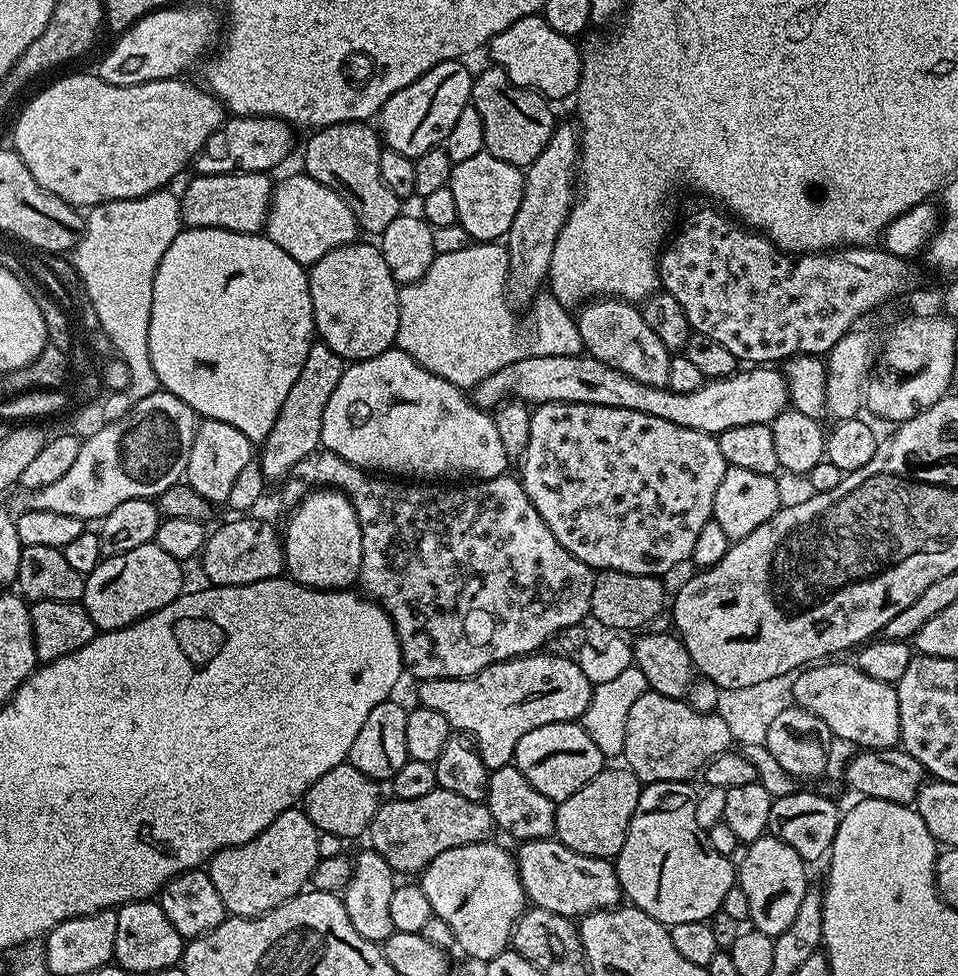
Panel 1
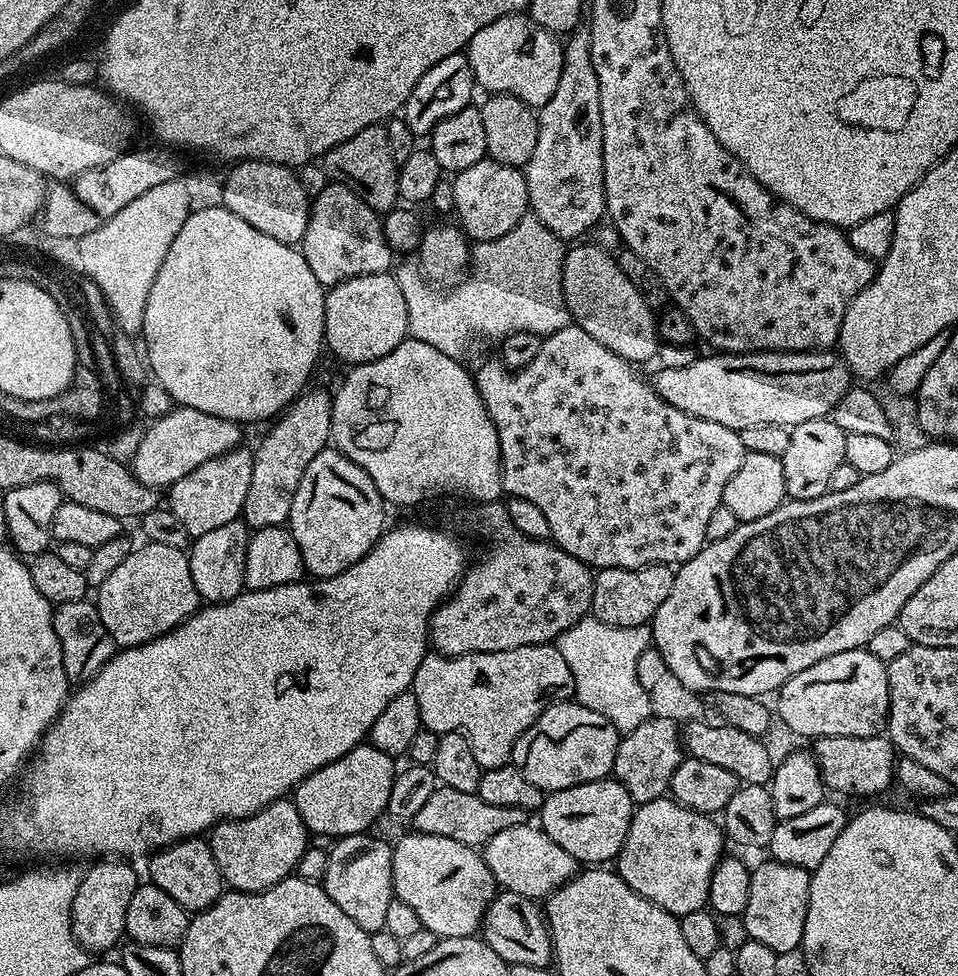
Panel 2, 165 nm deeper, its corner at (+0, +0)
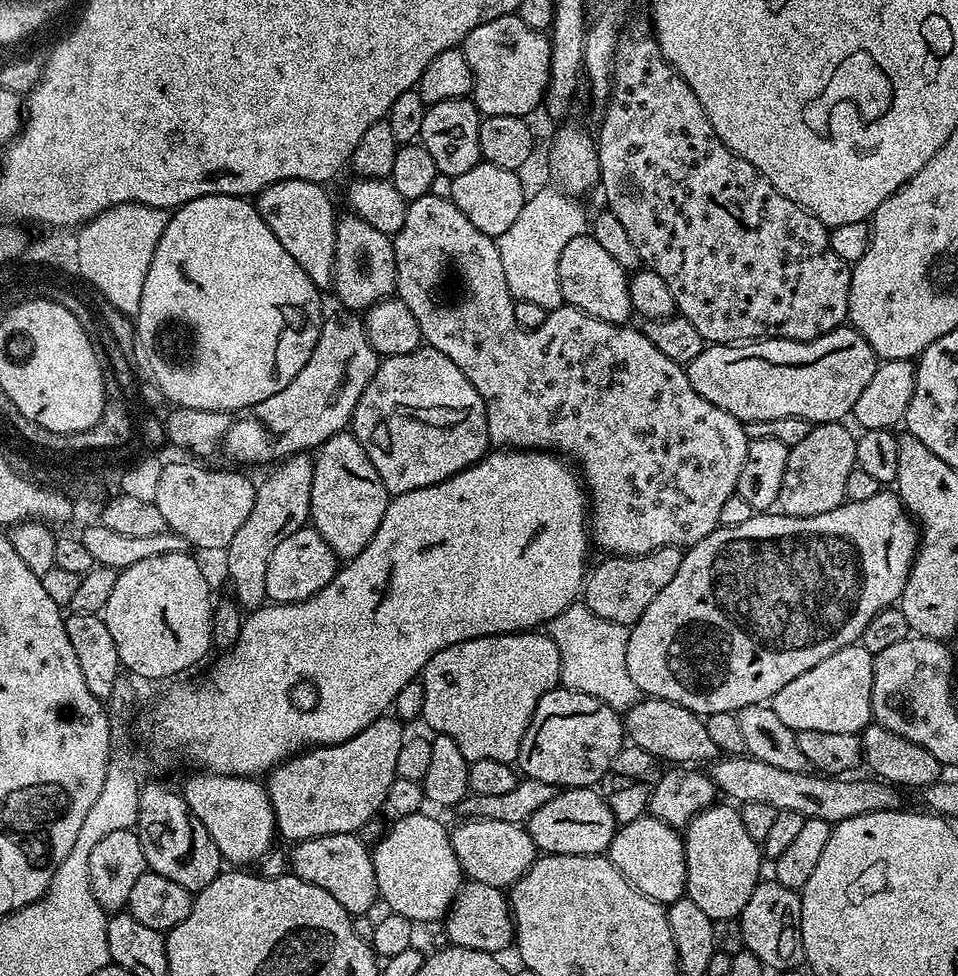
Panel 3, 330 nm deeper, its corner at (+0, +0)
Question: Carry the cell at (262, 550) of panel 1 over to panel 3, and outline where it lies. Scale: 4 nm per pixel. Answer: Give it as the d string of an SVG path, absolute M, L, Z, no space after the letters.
M311 526L299 528L294 534L290 534L290 538L284 539L277 546L274 554L270 554L270 563L266 565L266 597L274 604L302 602L306 598L318 594L318 590L322 590L322 586L326 586L336 577L337 571L338 557L336 551L326 542L326 538L322 538L322 534L318 534L316 529Z

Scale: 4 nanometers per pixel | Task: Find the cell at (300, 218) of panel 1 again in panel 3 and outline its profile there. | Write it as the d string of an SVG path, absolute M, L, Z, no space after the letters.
M355 214L341 215L336 222L334 238L334 274L331 291L340 299L339 307L357 314L363 313L379 300L389 299L396 291L396 263L392 236L374 230L370 222Z

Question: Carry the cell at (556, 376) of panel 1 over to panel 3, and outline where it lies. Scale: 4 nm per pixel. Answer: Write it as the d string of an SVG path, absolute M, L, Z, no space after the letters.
M841 326L813 340L754 340L743 344L708 344L686 366L690 386L742 422L802 418L809 424L835 424L851 417L858 394L874 378L876 352L851 326Z

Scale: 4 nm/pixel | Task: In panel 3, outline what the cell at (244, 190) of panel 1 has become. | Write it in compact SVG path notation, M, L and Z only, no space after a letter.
M283 180L266 186L255 197L258 214L274 230L278 242L286 246L286 254L306 270L306 274L321 290L331 289L334 274L334 238L338 212L332 209L325 185L305 180Z

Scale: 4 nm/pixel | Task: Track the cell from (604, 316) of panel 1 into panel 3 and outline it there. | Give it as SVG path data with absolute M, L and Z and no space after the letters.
M590 234L570 238L570 242L566 242L566 247L562 249L562 258L558 258L558 286L562 286L564 304L570 308L582 310L602 322L627 325L631 321L628 319L633 319L634 313L628 293L628 277L629 273L622 266L618 266L613 256L602 246L598 246L598 242L594 242Z

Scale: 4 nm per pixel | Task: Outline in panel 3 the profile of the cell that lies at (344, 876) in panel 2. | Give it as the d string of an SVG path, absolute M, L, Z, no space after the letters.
M350 832L326 834L309 840L297 840L290 848L291 875L326 890L326 894L330 894L330 898L334 898L338 906L342 906L356 918L378 904L380 895L378 878L374 878L374 862L369 845L364 845L360 838Z

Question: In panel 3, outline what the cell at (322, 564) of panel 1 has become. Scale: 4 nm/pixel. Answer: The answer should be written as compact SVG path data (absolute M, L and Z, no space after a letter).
M351 431L334 434L320 445L312 462L310 524L326 538L337 557L351 558L366 550L370 538L374 538L380 528L389 499L382 478L378 478L378 470L374 470L374 462L370 462L366 450L362 450L362 442L358 442Z

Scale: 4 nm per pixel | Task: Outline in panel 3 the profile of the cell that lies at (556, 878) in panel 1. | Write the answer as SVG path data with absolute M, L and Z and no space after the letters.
M471 818L460 823L464 824L458 825L456 829L453 827L450 835L460 871L468 880L508 890L526 874L526 870L538 859L537 846L530 838L527 827L510 822Z

